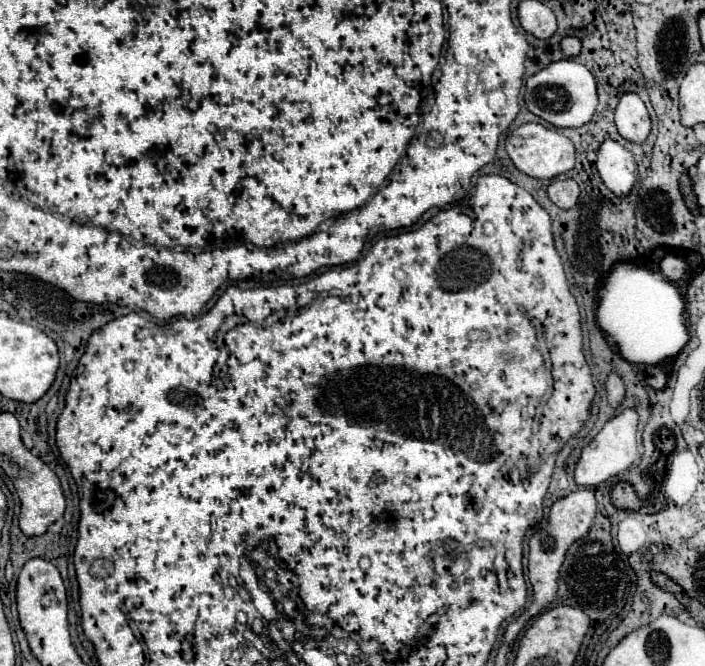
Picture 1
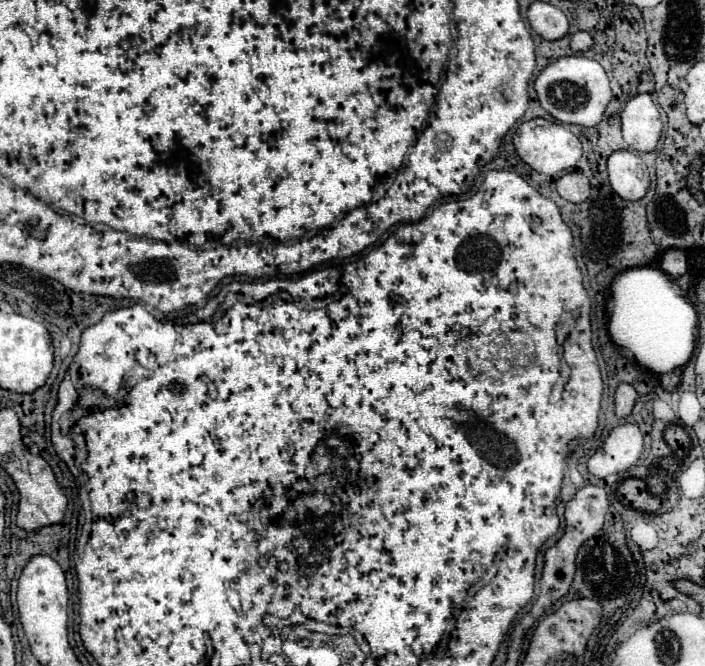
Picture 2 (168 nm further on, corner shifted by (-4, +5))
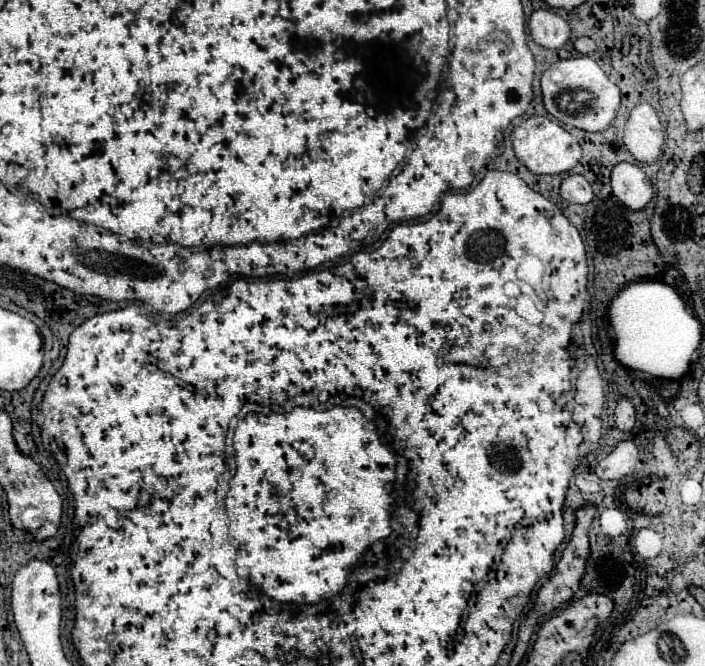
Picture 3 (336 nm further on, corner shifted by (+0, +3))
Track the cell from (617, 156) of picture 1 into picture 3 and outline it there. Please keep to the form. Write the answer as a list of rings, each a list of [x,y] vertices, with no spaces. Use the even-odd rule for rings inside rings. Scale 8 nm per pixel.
[[[618,162],[612,168],[610,180],[612,180],[610,184],[612,184],[614,196],[630,210],[637,211],[644,208],[654,195],[650,180],[636,164]]]

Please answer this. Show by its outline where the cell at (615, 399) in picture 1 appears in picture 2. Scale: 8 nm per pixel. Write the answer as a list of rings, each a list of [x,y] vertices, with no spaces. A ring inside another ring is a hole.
[[[620,384],[618,390],[616,390],[616,396],[614,396],[614,402],[616,402],[616,416],[618,416],[618,418],[630,416],[636,398],[638,398],[638,394],[636,394],[636,390],[634,390],[630,384]]]

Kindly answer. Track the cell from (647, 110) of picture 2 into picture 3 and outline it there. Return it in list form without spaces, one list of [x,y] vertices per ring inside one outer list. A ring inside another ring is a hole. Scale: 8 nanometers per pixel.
[[[648,102],[632,108],[624,130],[624,144],[638,162],[654,162],[658,158],[664,144],[664,128],[658,112]]]

